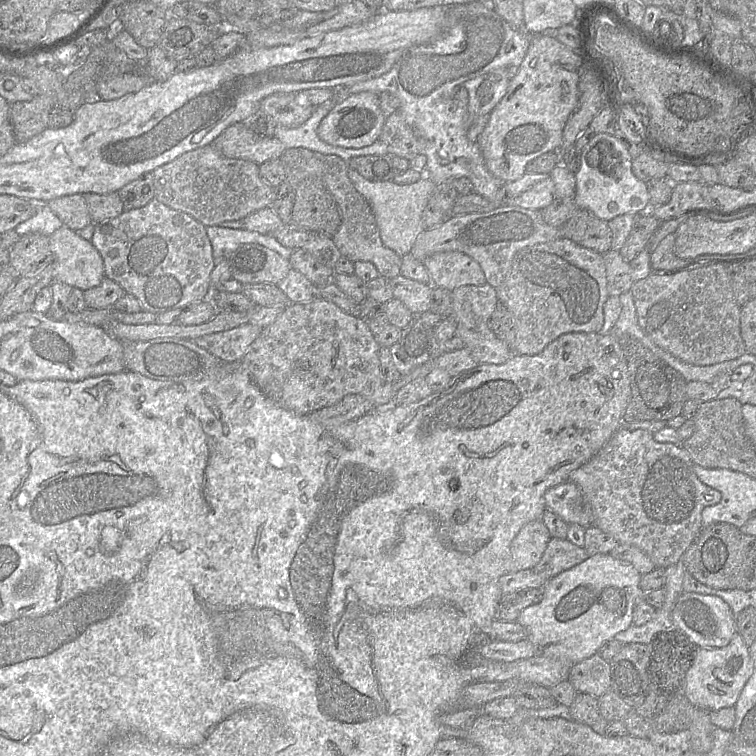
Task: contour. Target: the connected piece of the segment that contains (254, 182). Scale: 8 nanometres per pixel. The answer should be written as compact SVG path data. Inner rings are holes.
M212 144L188 151L151 173L157 200L189 214L206 227L242 220L257 210L269 207L277 199L275 188L261 178L258 164L227 158Z

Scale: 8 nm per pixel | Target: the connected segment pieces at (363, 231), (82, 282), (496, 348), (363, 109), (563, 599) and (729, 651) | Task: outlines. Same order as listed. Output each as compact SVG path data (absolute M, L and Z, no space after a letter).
M302 147L286 149L279 159L285 168L285 181L290 186L290 195L303 180L319 178L335 199L341 212L342 222L332 239L342 256L353 262L372 262L380 276L387 279L393 279L400 275L402 257L384 245L371 205L356 190L348 176L347 161L337 155L322 154Z
M62 226L49 236L53 253L53 280L82 291L98 286L104 275L103 259L91 241Z
M485 283L481 286L462 286L452 291L452 314L457 323L458 335L477 365L505 363L514 352L491 330L490 320L498 305L497 290Z
M369 91L353 93L340 98L320 122L317 132L324 142L345 148L362 148L379 139L386 118L383 116L378 95Z
M609 553L589 556L582 563L549 579L543 588L541 601L524 609L516 621L526 629L527 639L539 649L539 655L579 663L598 653L603 644L633 625L635 604L644 594L639 586L642 576L631 564Z
M736 632L725 647L697 648L692 665L685 675L683 695L693 706L704 710L733 707L752 673L753 662L749 647Z

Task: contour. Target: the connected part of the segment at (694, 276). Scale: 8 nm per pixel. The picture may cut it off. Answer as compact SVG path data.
M712 262L699 268L682 270L669 275L652 273L634 282L630 291L642 331L654 344L682 362L695 366L709 366L736 359L746 353L740 334L741 307L735 300L730 277L724 264Z

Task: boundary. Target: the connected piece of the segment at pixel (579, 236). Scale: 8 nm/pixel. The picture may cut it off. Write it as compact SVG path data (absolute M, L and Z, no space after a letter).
M578 209L561 227L561 237L605 254L611 250L612 233L607 221L587 210Z

